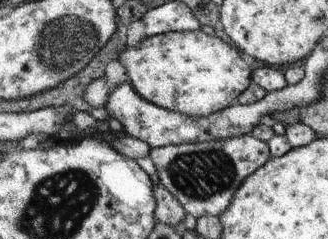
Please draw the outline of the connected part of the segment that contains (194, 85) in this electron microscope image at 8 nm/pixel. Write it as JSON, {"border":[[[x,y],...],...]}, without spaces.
{"border":[[[169,31],[160,35],[145,38],[136,45],[129,45],[121,50],[118,61],[123,65],[129,76],[129,84],[145,100],[157,106],[185,113],[189,116],[209,116],[222,108],[236,103],[237,95],[249,86],[251,70],[245,60],[237,54],[235,48],[225,44],[216,35],[206,35],[204,31]]]}

